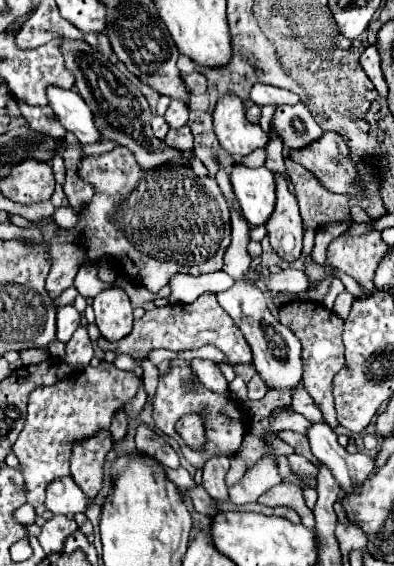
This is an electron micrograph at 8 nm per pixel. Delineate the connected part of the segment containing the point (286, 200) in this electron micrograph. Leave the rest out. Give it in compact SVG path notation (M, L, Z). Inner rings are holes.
M275 174L277 202L275 214L267 220L265 228L273 250L287 262L299 258L303 248L303 220L295 194L289 190L289 180L283 174Z

